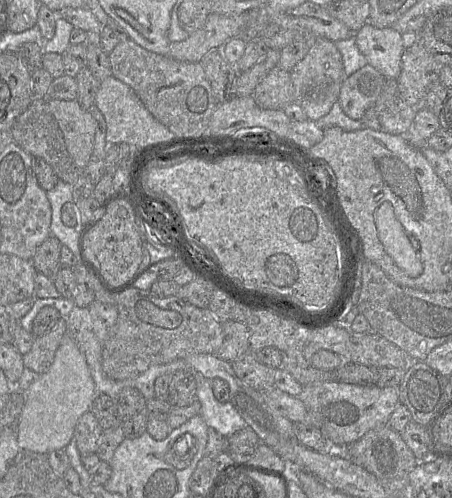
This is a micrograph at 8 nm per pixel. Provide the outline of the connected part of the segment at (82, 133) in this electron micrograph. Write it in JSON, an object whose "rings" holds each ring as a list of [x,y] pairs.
{"rings":[[[46,100],[63,133],[71,158],[80,169],[85,168],[92,159],[96,133],[95,119],[78,100]]]}

